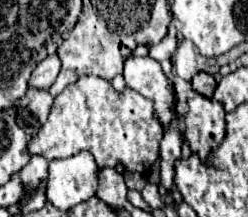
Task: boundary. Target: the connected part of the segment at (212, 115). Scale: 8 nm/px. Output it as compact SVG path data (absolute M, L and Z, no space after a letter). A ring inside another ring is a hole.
M195 94L189 100L189 112L185 116L183 130L191 152L197 154L201 162L207 162L209 156L219 150L225 138L225 130L227 122L221 102Z

